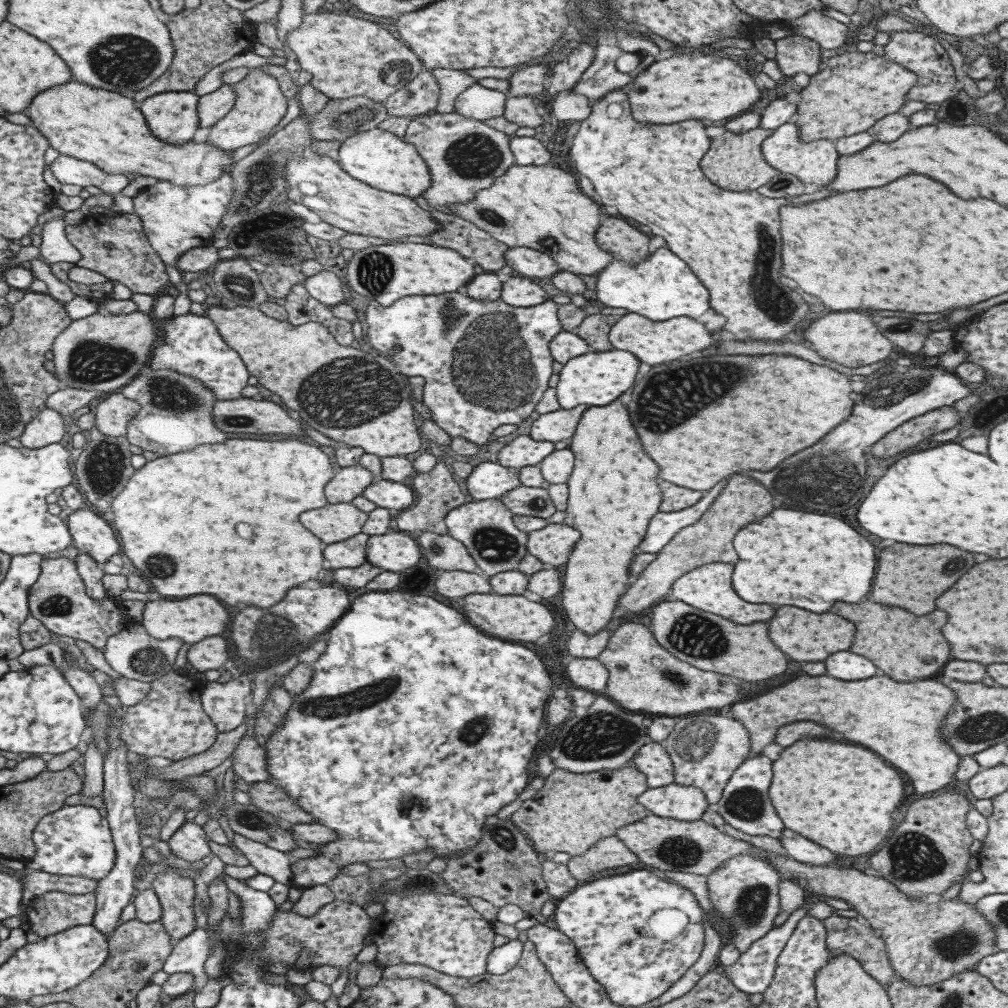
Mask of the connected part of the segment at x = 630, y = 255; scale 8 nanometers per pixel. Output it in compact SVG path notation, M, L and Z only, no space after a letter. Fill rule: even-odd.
M605 216L594 234L599 247L611 254L611 258L641 261L647 257L647 236L629 226L627 222Z

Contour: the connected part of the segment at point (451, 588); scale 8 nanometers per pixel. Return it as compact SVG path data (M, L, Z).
M444 570L435 579L435 590L447 598L463 598L467 594L487 594L490 592L488 580L475 573L461 570Z

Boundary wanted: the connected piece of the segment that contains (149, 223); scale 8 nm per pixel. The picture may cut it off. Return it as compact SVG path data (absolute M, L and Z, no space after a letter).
M225 168L222 172L223 174L220 174L218 178L202 186L176 186L171 182L158 180L153 186L149 186L132 197L133 214L139 216L145 238L167 266L175 267L177 258L191 248L211 246L211 234L219 227L221 218L226 214L231 198L233 198L233 189L231 188L235 186L230 168Z

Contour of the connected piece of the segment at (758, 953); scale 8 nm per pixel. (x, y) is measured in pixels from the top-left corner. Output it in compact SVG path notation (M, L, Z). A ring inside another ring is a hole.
M801 907L789 914L787 920L781 924L781 926L772 927L769 932L766 932L761 938L757 938L749 945L749 948L739 954L739 958L730 964L729 966L723 966L717 968L718 971L723 974L733 986L743 991L745 994L759 994L762 993L773 976L774 968L776 967L777 957L781 952L783 946L785 946L787 938L797 925L797 921L806 914L806 911Z

